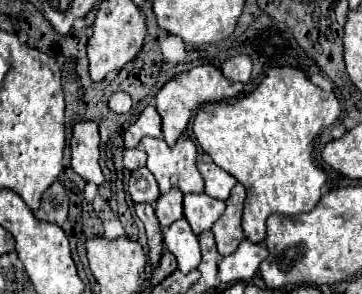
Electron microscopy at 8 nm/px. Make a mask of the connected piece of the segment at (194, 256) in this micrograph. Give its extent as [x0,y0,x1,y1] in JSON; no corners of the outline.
[163,218,199,272]

